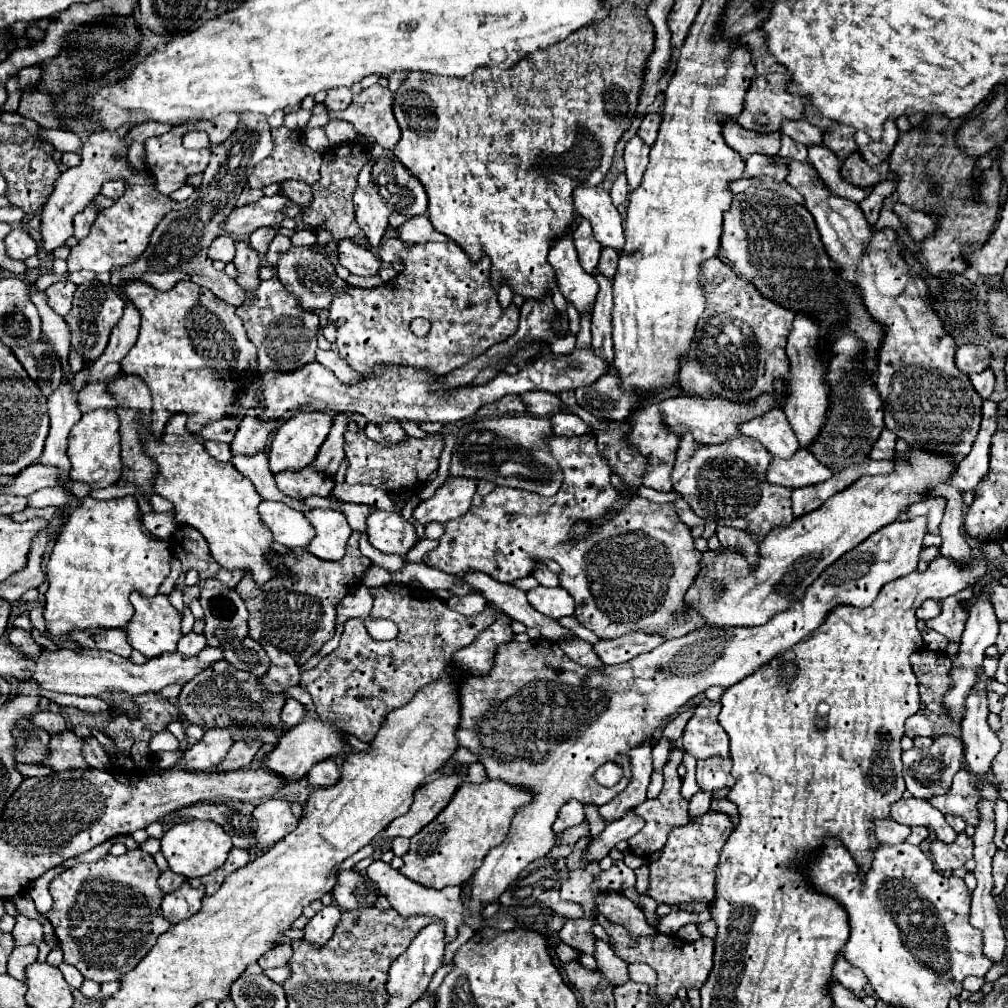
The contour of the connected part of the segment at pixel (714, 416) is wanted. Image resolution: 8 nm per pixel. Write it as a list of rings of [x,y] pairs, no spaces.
[[[675,396],[675,398],[667,398],[659,404],[661,408],[661,414],[663,414],[663,422],[679,436],[683,436],[687,430],[695,436],[697,442],[701,444],[721,444],[729,438],[735,438],[739,436],[739,422],[745,422],[745,420],[751,420],[755,416],[761,416],[763,412],[767,412],[771,406],[775,404],[775,400],[771,396],[763,396],[759,398],[757,402],[749,402],[749,404],[737,404],[737,402],[725,402],[721,398],[711,398],[711,400],[705,400],[701,402],[699,398],[693,398],[693,396]]]

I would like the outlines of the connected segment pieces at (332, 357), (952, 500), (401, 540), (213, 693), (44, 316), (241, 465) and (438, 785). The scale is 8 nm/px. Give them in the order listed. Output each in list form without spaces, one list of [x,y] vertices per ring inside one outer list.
[[[317,350],[315,360],[321,362],[323,366],[327,366],[329,370],[333,370],[335,376],[341,378],[341,382],[349,382],[349,380],[357,378],[357,374],[351,370],[351,366],[347,366],[347,362],[333,350]]]
[[[949,480],[933,490],[929,490],[933,496],[945,496],[947,498],[947,510],[943,516],[943,522],[939,526],[943,544],[941,544],[941,556],[951,558],[959,564],[967,564],[971,560],[971,546],[967,542],[967,534],[963,530],[963,492],[949,486]]]
[[[371,506],[371,514],[367,516],[367,536],[369,542],[381,550],[381,552],[395,552],[395,554],[407,554],[415,544],[417,544],[417,534],[415,528],[401,516],[401,512],[385,512],[379,510],[377,506]]]
[[[219,660],[215,666],[203,670],[193,680],[189,680],[183,686],[177,700],[179,700],[179,710],[183,718],[193,726],[203,728],[205,732],[213,728],[223,728],[231,734],[235,742],[255,740],[255,742],[271,744],[271,746],[277,746],[279,738],[283,736],[281,710],[283,710],[285,696],[265,694],[257,684],[255,674],[239,670],[227,664],[225,660]]]
[[[31,288],[31,302],[37,306],[39,310],[39,316],[41,316],[41,330],[43,330],[43,338],[47,342],[53,344],[53,350],[59,354],[61,362],[63,362],[63,382],[67,378],[73,378],[73,374],[69,372],[69,364],[67,364],[67,356],[69,356],[69,328],[63,320],[63,316],[55,314],[47,300],[45,300],[45,294],[39,294],[35,288]]]
[[[257,454],[257,456],[235,456],[231,458],[231,464],[245,476],[253,482],[255,490],[259,492],[259,496],[265,500],[265,498],[287,498],[287,504],[305,512],[309,510],[307,506],[303,506],[299,500],[295,498],[289,498],[285,496],[277,486],[275,486],[275,480],[273,480],[273,474],[267,466],[267,456],[265,454]]]
[[[437,778],[431,784],[421,786],[413,794],[413,804],[409,812],[395,818],[383,834],[387,838],[397,838],[397,836],[413,838],[423,826],[427,826],[449,804],[459,784],[461,784],[459,778]]]

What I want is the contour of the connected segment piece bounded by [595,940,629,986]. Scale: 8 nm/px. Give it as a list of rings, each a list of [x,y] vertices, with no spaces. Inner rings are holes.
[[[597,942],[595,944],[595,960],[597,960],[597,968],[605,974],[605,978],[609,982],[617,984],[625,984],[629,980],[629,970],[627,970],[627,962],[623,962],[619,956],[613,954],[613,948],[607,942]]]

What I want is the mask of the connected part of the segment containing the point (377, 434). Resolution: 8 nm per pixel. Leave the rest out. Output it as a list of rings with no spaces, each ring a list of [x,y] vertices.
[[[369,422],[365,426],[365,434],[371,440],[379,442],[381,446],[391,446],[391,444],[397,444],[397,442],[401,442],[401,440],[407,438],[405,430],[397,422],[387,422],[387,426],[375,426],[373,422]]]

